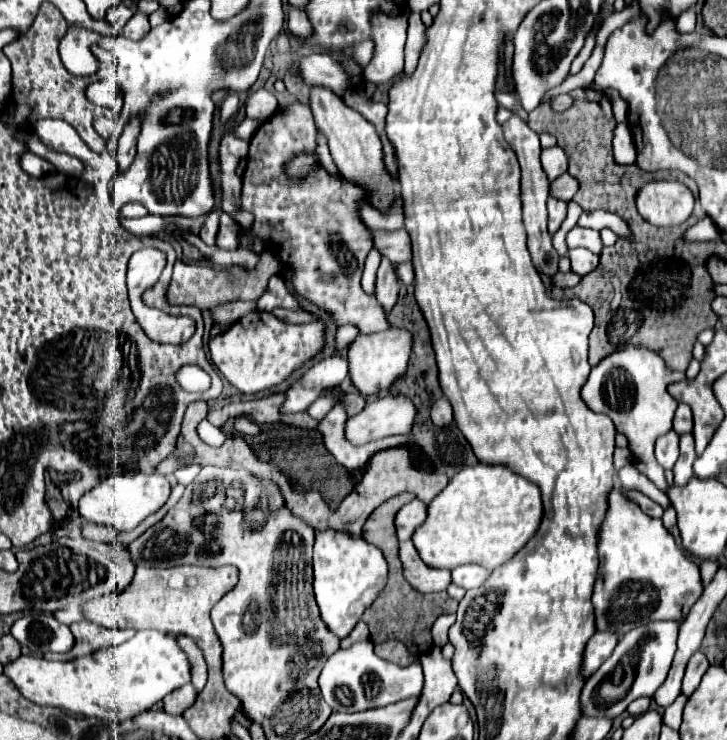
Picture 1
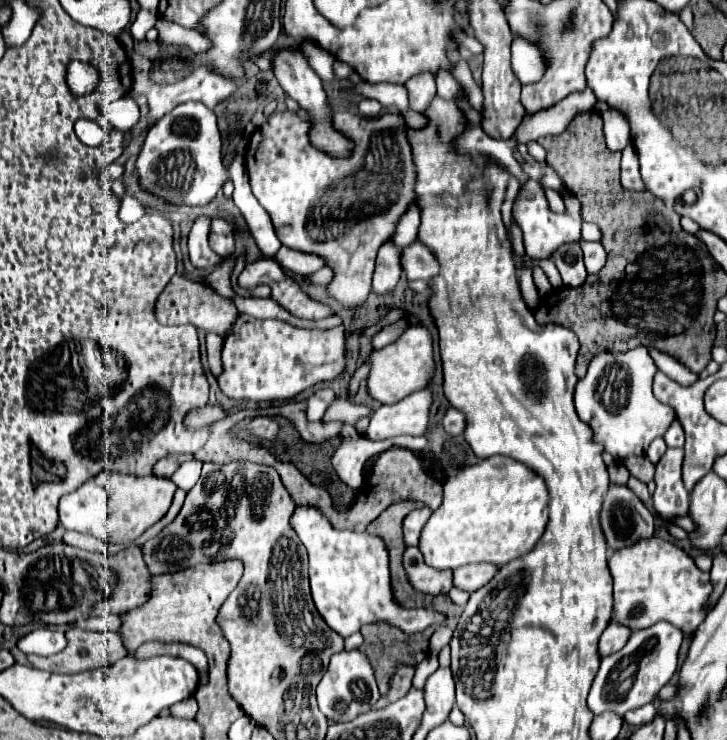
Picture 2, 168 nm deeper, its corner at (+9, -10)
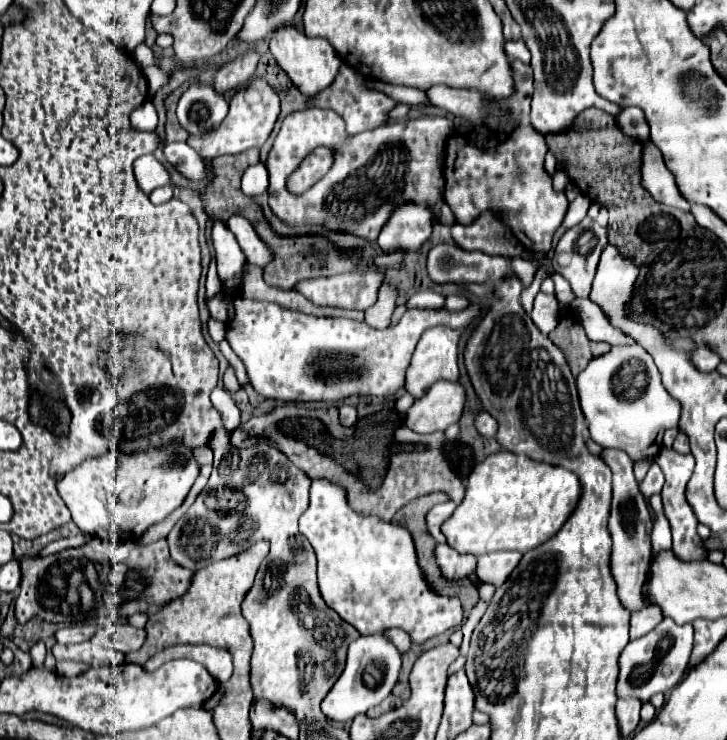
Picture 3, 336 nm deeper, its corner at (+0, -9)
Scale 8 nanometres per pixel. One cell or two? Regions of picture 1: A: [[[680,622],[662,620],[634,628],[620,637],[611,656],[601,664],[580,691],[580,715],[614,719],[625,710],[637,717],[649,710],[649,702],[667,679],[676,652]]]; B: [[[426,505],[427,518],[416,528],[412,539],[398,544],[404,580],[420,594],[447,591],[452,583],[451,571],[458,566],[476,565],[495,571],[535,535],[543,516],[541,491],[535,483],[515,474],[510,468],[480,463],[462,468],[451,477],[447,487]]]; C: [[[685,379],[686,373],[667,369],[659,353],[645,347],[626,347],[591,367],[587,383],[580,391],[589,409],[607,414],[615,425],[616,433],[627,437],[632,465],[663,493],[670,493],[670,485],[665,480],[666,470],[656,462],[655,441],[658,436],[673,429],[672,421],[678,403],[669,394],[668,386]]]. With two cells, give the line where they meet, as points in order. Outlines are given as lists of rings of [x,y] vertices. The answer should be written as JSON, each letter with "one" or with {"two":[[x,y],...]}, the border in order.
{"A":{"two":[[650,699],[647,696],[636,697],[626,709]]},"B":{"two":[[412,539],[415,552],[425,564],[431,568],[444,568],[450,571]]},"C":"one"}

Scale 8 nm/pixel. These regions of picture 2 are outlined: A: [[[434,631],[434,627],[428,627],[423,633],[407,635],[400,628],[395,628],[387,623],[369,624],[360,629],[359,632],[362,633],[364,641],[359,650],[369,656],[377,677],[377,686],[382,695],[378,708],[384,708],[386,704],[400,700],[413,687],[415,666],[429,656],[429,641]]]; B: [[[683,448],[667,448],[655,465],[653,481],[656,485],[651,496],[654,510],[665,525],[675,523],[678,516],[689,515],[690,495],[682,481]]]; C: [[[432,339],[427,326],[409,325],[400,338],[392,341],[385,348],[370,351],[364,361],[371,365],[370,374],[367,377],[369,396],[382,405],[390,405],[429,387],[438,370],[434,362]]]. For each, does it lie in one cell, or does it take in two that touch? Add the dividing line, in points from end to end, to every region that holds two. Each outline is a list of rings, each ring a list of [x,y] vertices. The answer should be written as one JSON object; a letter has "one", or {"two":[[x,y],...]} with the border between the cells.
{"A":{"two":[[414,667],[403,664],[393,674],[389,683],[389,689],[382,695]]},"B":"one","C":"one"}

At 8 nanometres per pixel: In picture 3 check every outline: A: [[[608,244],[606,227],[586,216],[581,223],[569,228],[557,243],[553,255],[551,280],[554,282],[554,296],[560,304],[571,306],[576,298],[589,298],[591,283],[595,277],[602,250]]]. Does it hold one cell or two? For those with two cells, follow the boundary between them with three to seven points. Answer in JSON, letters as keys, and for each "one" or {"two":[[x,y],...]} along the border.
{"A":{"two":[[553,271],[557,271],[570,284],[570,288],[576,297]]}}

